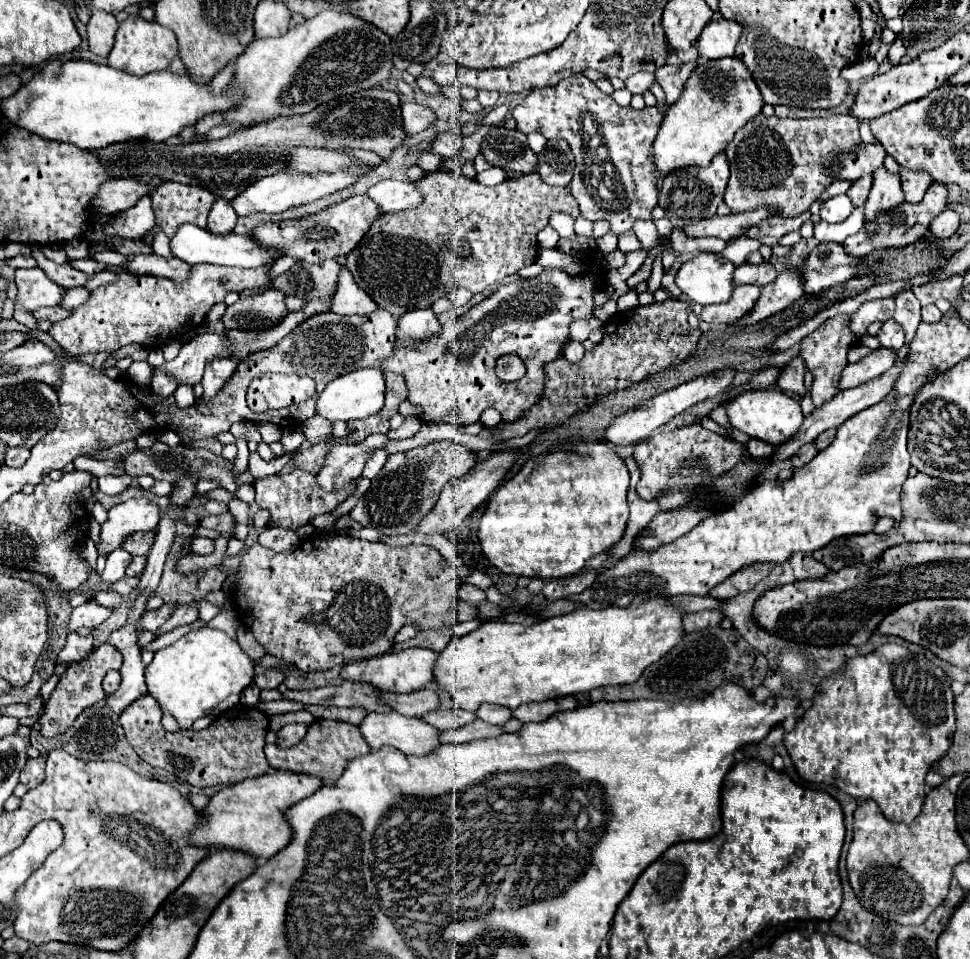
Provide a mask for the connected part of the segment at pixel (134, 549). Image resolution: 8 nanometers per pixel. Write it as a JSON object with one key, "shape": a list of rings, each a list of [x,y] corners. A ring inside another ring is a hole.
{"shape":[[[148,531],[148,533],[136,533],[132,535],[132,539],[128,539],[128,543],[124,543],[122,549],[128,549],[130,553],[134,555],[148,555],[152,543],[154,543],[154,533]]]}

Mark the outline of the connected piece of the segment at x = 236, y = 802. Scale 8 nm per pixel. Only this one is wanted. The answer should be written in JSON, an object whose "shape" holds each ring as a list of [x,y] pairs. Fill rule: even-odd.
{"shape":[[[270,771],[254,779],[244,779],[232,787],[224,787],[210,799],[204,811],[204,821],[196,827],[196,833],[192,833],[192,845],[220,845],[226,849],[242,849],[258,859],[270,859],[294,837],[292,827],[288,827],[290,823],[286,819],[286,811],[300,799],[310,797],[320,787],[320,777],[292,771]]]}

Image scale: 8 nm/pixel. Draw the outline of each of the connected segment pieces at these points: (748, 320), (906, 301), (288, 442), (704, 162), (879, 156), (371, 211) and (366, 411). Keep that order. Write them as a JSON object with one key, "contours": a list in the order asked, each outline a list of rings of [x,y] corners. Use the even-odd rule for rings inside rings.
{"contours":[[[[788,267],[784,273],[780,273],[772,283],[762,287],[760,297],[752,311],[748,315],[738,319],[738,325],[758,325],[772,315],[788,309],[794,301],[798,301],[804,295],[804,289],[800,287],[800,279],[796,279],[794,267]]],[[[904,291],[896,297],[896,321],[904,327],[904,345],[910,345],[920,325],[920,301],[912,291]]],[[[286,427],[286,429],[282,429],[280,441],[286,451],[296,451],[304,443],[304,433],[300,427]]],[[[698,59],[698,65],[688,77],[680,99],[666,109],[662,127],[656,135],[652,149],[656,175],[666,177],[682,167],[708,167],[712,163],[712,157],[722,153],[734,139],[734,133],[742,129],[744,123],[748,123],[752,117],[756,117],[762,107],[762,95],[740,59]],[[718,73],[724,73],[724,77],[716,77]]],[[[864,145],[860,155],[844,155],[840,159],[838,179],[860,179],[862,175],[872,175],[876,169],[882,167],[886,151],[882,145]]],[[[352,195],[342,203],[296,221],[262,223],[254,229],[252,237],[256,237],[260,245],[278,249],[282,255],[292,255],[308,263],[322,263],[326,259],[348,255],[380,215],[380,207],[368,195]]],[[[378,367],[370,369],[358,369],[352,373],[346,373],[344,377],[334,379],[326,385],[326,389],[320,393],[318,399],[318,415],[330,421],[350,421],[350,419],[366,419],[370,415],[376,415],[384,407],[384,375]]]]}

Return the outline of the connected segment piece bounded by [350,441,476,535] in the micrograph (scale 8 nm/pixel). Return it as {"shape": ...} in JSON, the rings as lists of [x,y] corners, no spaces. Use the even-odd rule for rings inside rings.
{"shape":[[[438,441],[426,447],[416,447],[404,453],[390,455],[384,469],[372,479],[368,493],[360,499],[350,515],[362,527],[372,527],[382,535],[410,533],[414,531],[416,523],[436,505],[442,487],[450,479],[468,473],[474,463],[474,453],[452,441]]]}

